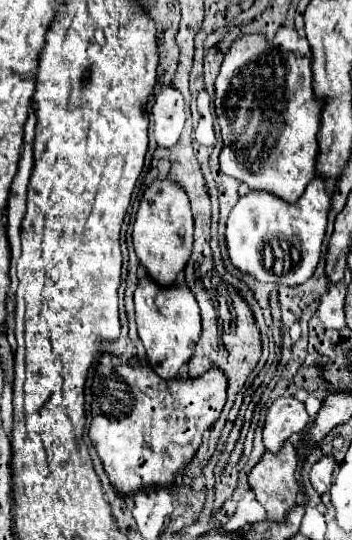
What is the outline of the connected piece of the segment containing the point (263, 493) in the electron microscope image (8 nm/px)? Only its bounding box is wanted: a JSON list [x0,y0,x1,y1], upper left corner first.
[247,441,305,521]

